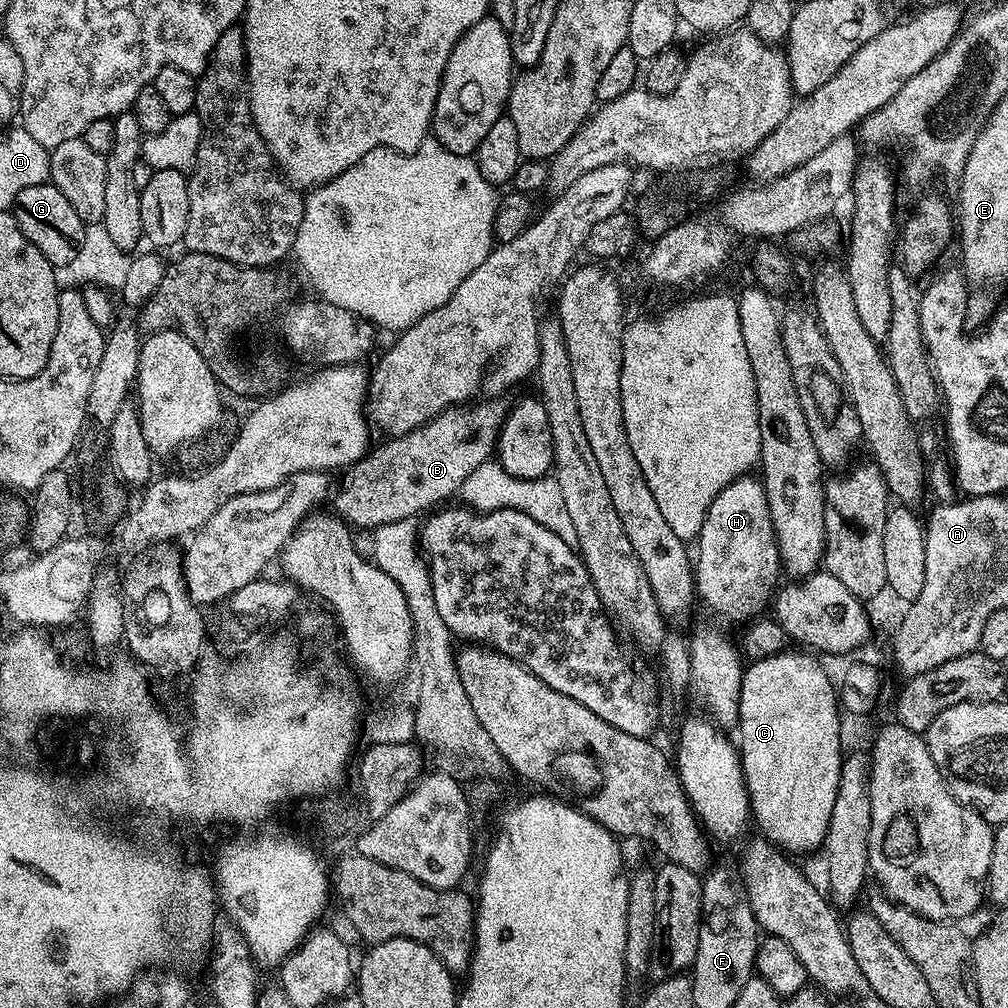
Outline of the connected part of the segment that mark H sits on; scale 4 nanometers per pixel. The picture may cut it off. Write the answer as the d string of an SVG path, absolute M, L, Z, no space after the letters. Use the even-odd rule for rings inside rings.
M751 475L737 478L734 482L726 485L719 494L714 498L714 502L710 502L706 518L700 527L700 535L698 543L694 548L694 575L696 577L696 596L704 599L704 604L712 612L717 612L724 620L740 620L739 622L747 622L753 618L759 617L764 607L769 607L770 599L773 597L774 589L777 587L775 576L781 575L782 565L780 563L780 548L776 545L776 535L774 534L774 526L770 518L770 510L768 509L768 499L764 493L764 485L759 479L752 480Z

